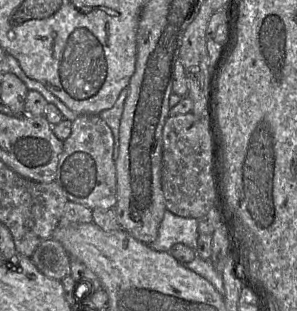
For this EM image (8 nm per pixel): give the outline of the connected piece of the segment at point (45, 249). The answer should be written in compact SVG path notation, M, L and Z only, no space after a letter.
M53 237L42 241L30 259L39 271L49 278L61 281L71 274L70 256Z

